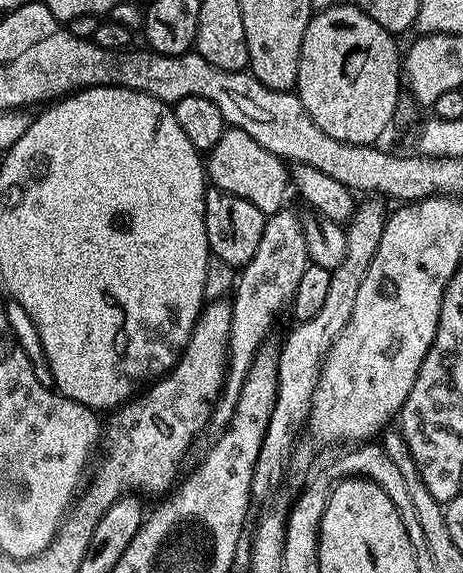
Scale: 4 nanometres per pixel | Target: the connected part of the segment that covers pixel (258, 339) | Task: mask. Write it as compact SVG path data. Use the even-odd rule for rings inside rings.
M282 208L268 215L263 228L263 240L255 248L255 256L246 266L240 267L235 289L231 294L233 312L231 314L231 336L229 337L229 364L225 367L225 387L221 389L219 400L213 409L212 425L217 428L231 420L239 392L243 392L243 382L247 372L261 351L270 341L269 333L277 322L277 313L293 301L295 288L299 288L299 276L310 266L305 233L301 218L293 215L289 208Z

